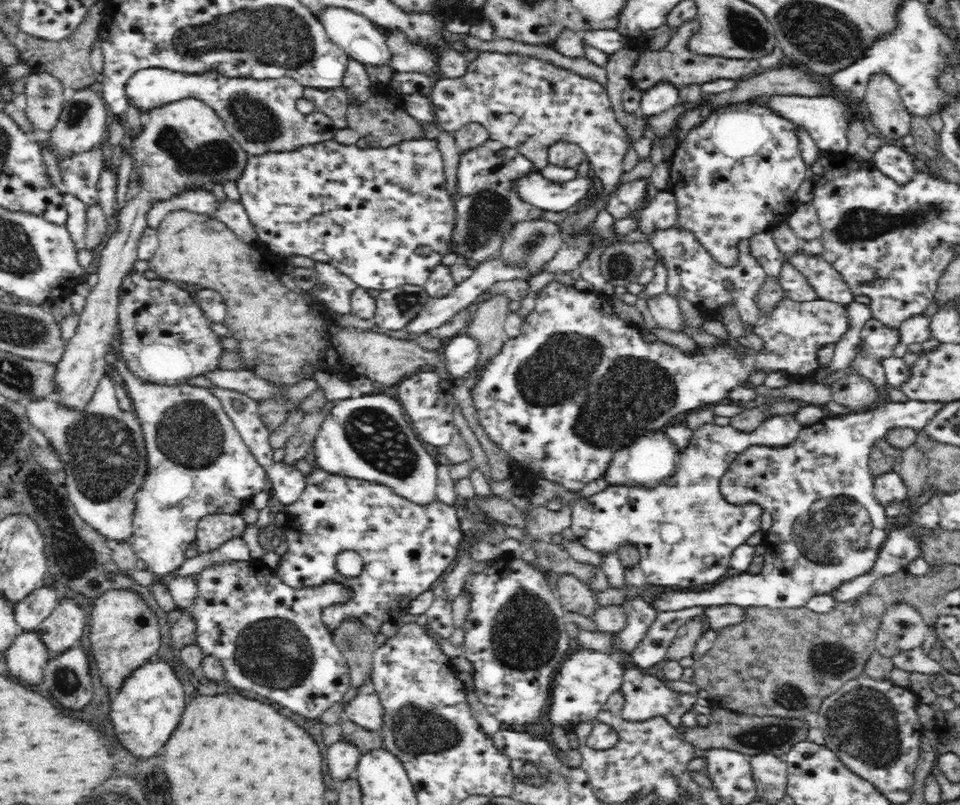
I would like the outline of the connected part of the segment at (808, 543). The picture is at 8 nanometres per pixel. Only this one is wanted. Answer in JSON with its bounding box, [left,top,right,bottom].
[652,400,942,612]

